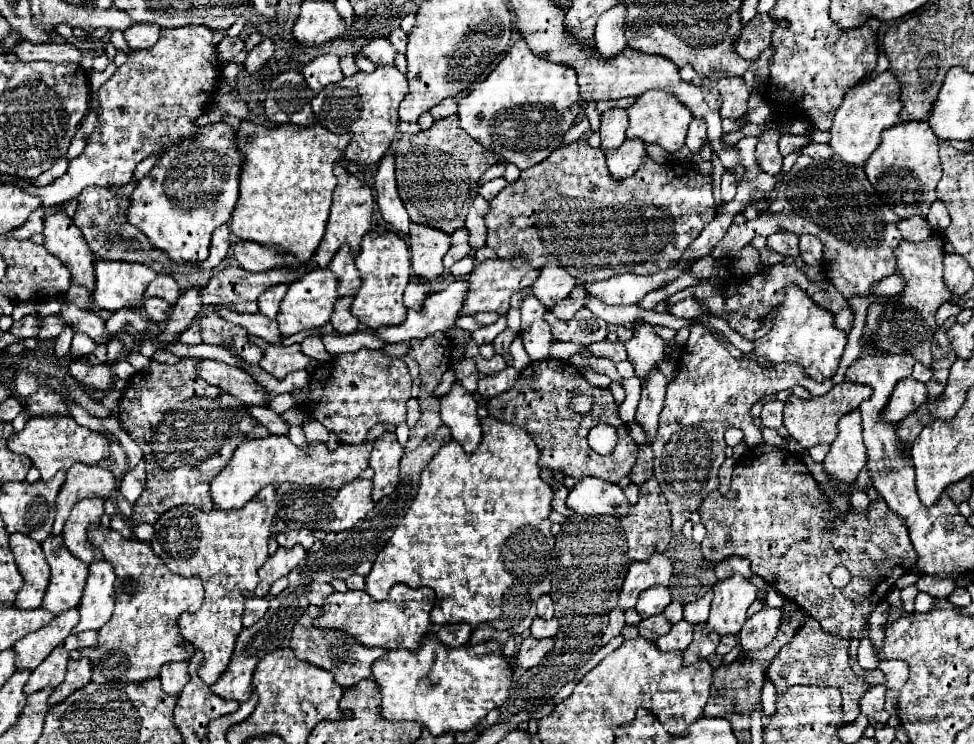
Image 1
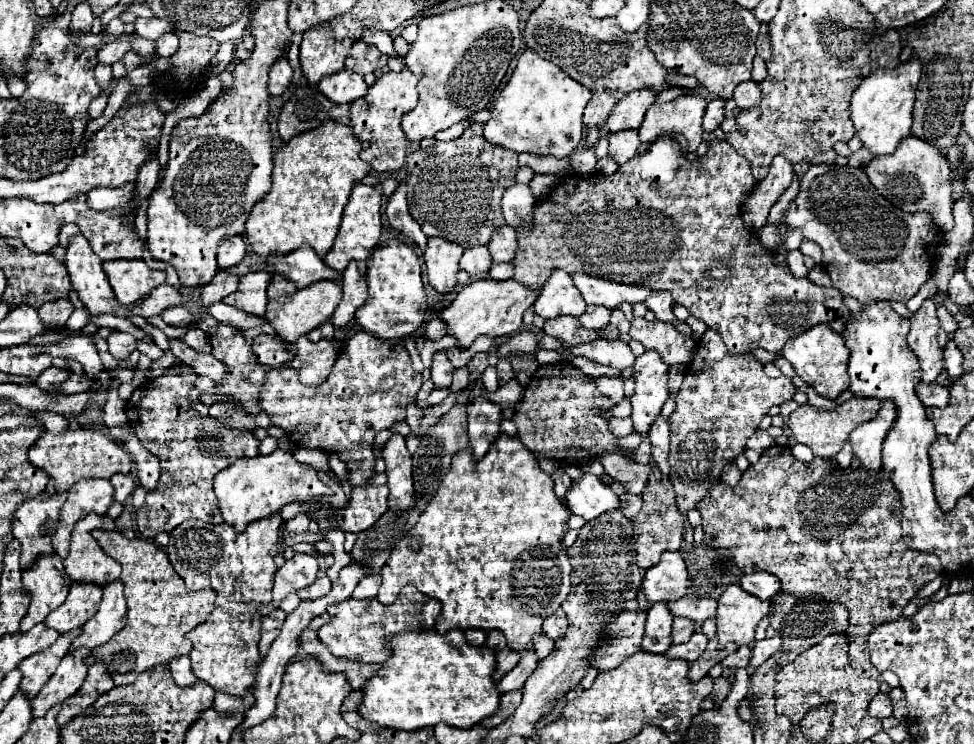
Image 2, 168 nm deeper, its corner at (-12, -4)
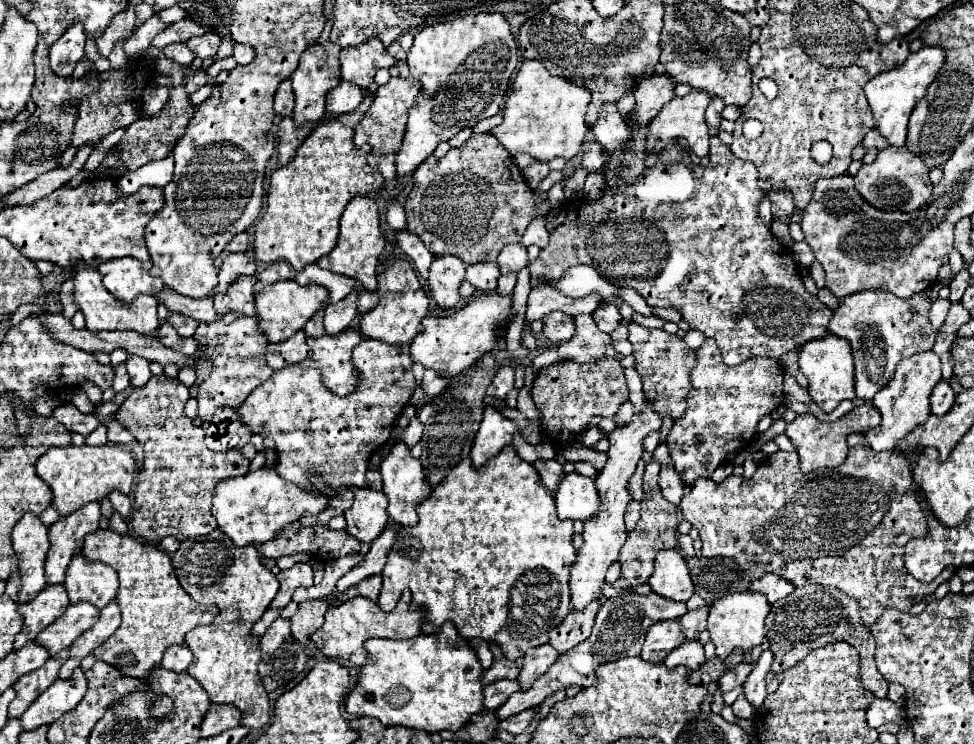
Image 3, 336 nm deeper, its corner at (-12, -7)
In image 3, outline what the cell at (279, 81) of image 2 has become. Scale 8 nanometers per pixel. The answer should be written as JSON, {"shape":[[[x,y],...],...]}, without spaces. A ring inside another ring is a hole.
{"shape":[[[285,80],[285,82],[281,82],[281,86],[275,94],[275,114],[283,116],[283,118],[291,116],[293,114],[293,102],[295,102],[295,98],[293,98],[291,82]]]}

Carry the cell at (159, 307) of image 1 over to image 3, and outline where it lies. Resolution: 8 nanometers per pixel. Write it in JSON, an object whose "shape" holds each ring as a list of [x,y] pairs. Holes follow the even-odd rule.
{"shape":[[[171,314],[171,316],[169,316],[169,324],[171,324],[171,326],[177,330],[177,334],[183,336],[183,338],[191,338],[191,336],[195,334],[197,326],[199,326],[197,320],[187,318],[187,316],[183,316],[183,314]]]}

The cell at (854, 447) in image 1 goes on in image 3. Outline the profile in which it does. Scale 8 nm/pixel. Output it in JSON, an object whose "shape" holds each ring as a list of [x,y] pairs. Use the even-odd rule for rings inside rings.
{"shape":[[[921,352],[901,360],[891,382],[883,390],[879,390],[871,400],[873,406],[881,412],[883,422],[881,426],[865,432],[867,444],[877,452],[893,450],[901,438],[905,438],[915,426],[921,426],[931,414],[929,396],[939,380],[941,380],[941,358],[935,352]]]}

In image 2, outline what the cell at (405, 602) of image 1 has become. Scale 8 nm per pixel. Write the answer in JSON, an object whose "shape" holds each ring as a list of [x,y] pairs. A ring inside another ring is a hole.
{"shape":[[[407,585],[397,595],[397,601],[393,605],[383,605],[377,599],[367,599],[367,601],[347,599],[339,605],[327,607],[331,621],[325,623],[317,631],[317,635],[337,657],[343,655],[351,661],[361,661],[361,663],[385,663],[387,657],[391,655],[387,643],[391,641],[393,635],[401,631],[433,629],[439,611],[441,611],[441,603],[437,599],[431,599],[421,591],[417,591],[413,585]]]}

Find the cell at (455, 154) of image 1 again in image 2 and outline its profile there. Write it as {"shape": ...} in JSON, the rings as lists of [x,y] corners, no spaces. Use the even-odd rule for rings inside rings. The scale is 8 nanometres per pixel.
{"shape":[[[475,123],[453,141],[413,151],[405,167],[409,213],[427,237],[443,237],[463,247],[487,245],[493,229],[505,223],[499,201],[503,191],[515,185],[517,153],[485,141],[483,125]]]}

